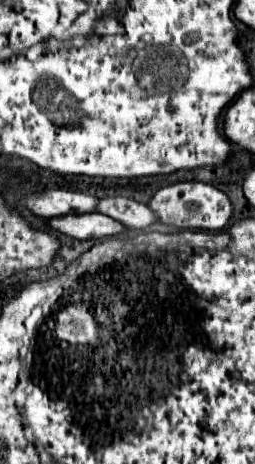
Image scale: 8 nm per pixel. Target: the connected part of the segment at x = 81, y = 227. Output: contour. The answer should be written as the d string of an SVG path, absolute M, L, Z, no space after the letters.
M102 213L56 217L56 219L50 219L48 225L76 239L102 239L102 237L112 237L112 235L120 235L126 231L122 223Z

